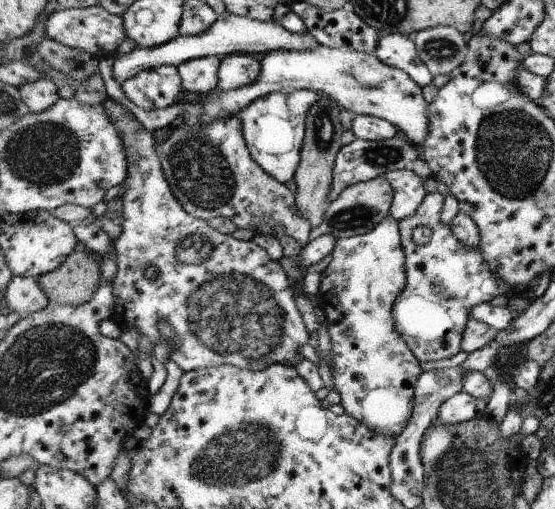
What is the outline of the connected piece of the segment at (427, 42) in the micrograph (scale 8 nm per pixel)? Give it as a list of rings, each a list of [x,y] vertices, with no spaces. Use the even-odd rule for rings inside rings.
[[[439,25],[421,30],[419,33],[411,34],[410,37],[413,38],[413,42],[417,47],[419,60],[427,66],[429,72],[431,72],[434,77],[438,74],[449,74],[465,60],[469,43],[465,41],[463,33],[459,32],[456,28]]]

